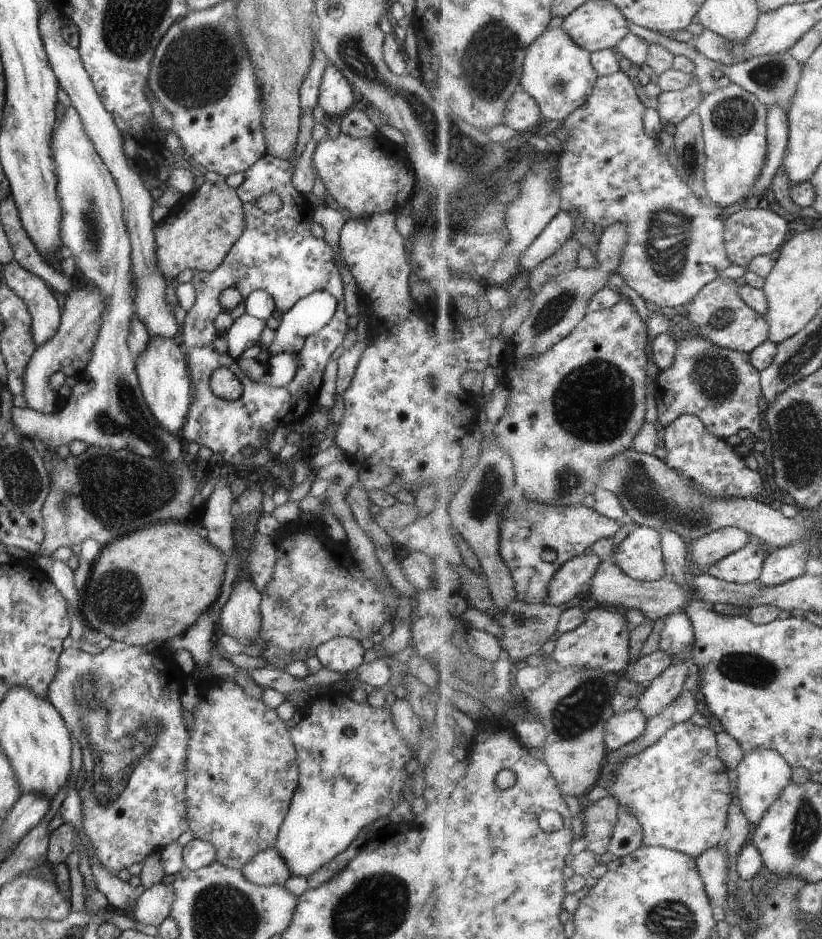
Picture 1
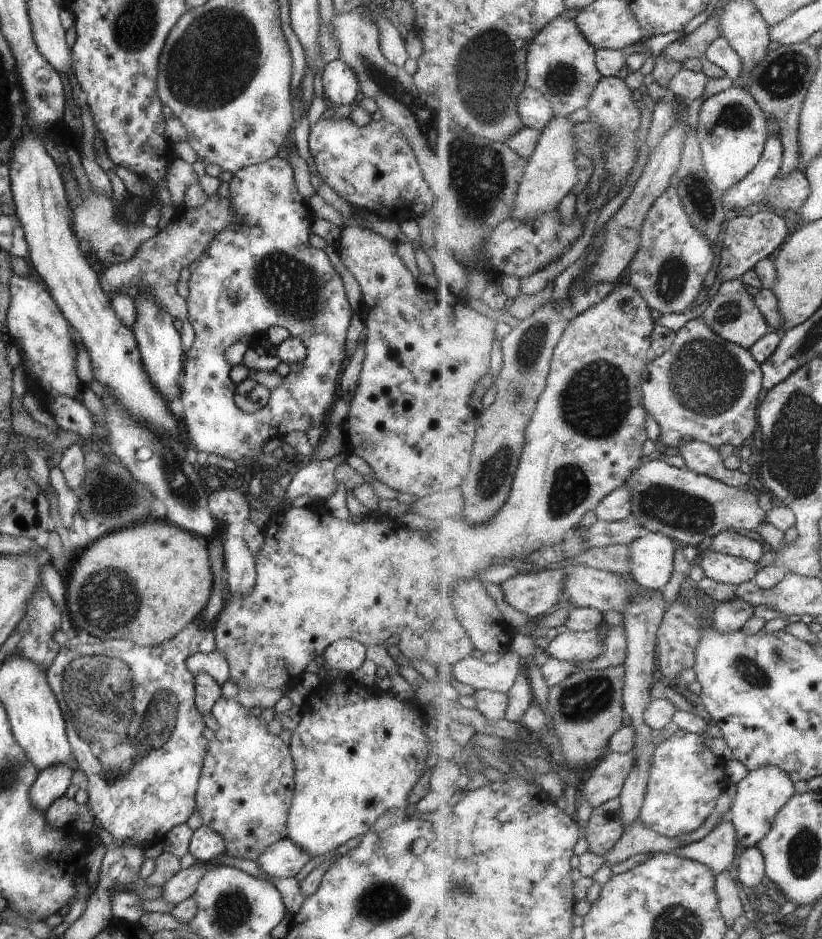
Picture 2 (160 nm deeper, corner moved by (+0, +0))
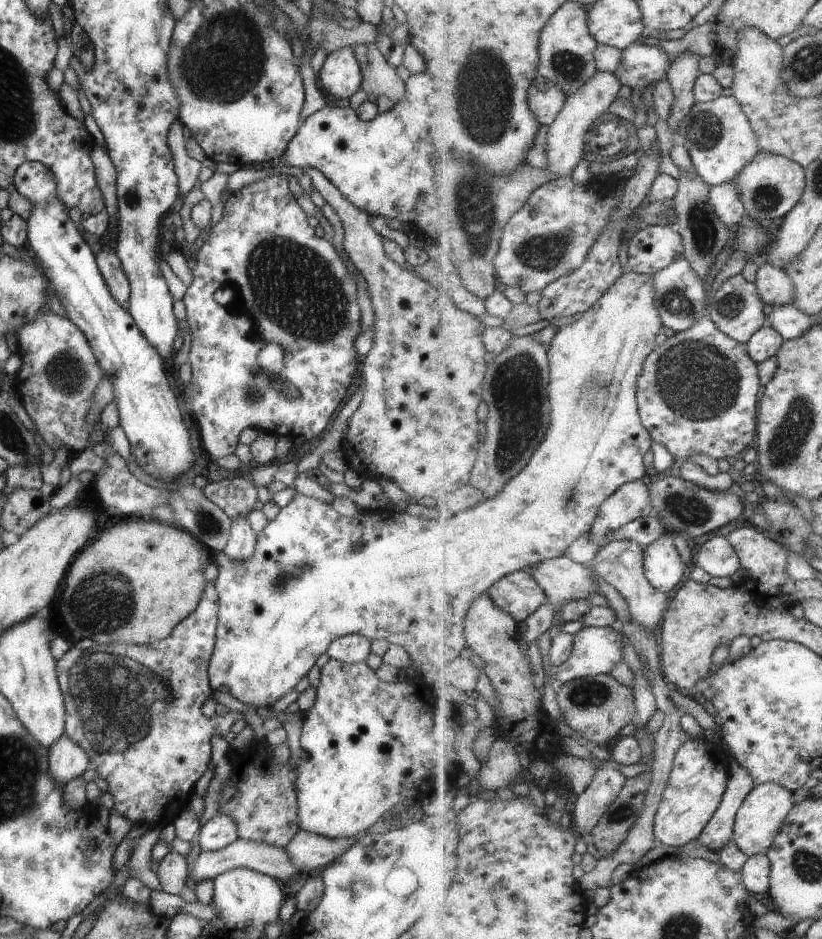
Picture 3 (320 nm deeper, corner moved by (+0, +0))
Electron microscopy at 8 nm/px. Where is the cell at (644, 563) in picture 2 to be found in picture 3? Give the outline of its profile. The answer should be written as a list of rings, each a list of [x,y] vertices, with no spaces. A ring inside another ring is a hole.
[[[670,532],[646,547],[644,570],[649,582],[664,593],[671,592],[681,584],[687,565],[681,560]]]

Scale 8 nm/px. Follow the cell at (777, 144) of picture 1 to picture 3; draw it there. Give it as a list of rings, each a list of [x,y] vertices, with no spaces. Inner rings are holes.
[[[733,183],[715,185],[710,188],[708,197],[718,220],[730,229],[738,229],[737,224],[741,224],[743,216],[746,215],[746,208],[738,193],[738,187]]]

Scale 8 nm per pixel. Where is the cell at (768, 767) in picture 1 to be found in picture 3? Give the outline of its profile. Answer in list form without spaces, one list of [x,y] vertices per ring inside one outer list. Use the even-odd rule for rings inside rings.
[[[765,783],[757,785],[745,799],[743,806],[739,809],[734,824],[734,835],[732,841],[749,857],[755,855],[766,855],[777,835],[785,824],[785,819],[795,806],[793,791],[779,783]]]

